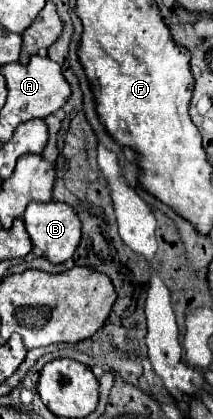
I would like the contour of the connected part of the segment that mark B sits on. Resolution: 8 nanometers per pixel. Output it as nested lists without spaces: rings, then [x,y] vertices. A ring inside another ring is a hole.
[[[59,201],[31,203],[25,209],[23,221],[25,221],[25,229],[31,237],[33,247],[39,249],[47,261],[57,265],[57,263],[65,263],[67,259],[73,257],[73,253],[79,245],[79,239],[81,239],[81,223],[69,205],[59,203]]]

